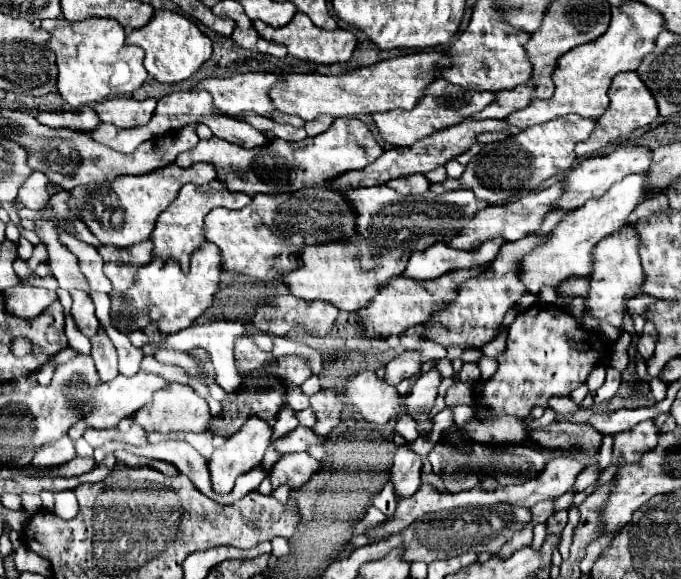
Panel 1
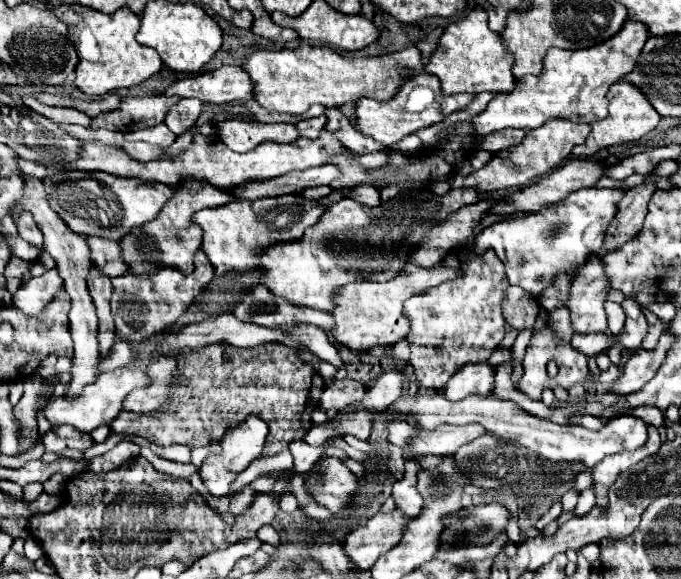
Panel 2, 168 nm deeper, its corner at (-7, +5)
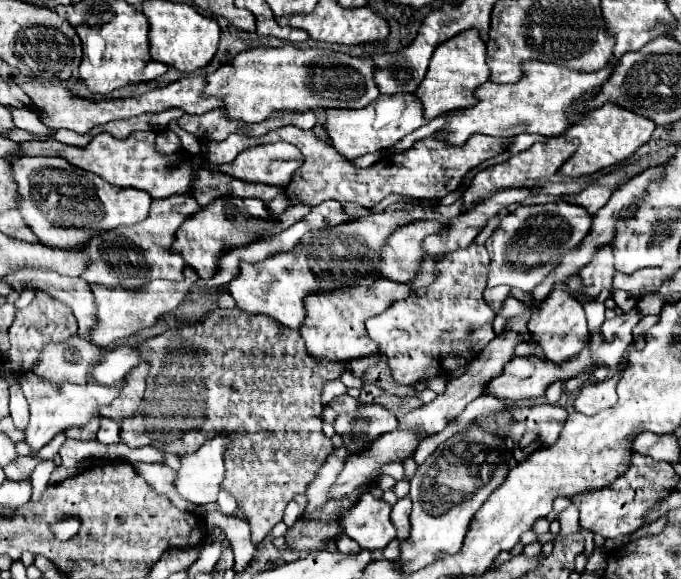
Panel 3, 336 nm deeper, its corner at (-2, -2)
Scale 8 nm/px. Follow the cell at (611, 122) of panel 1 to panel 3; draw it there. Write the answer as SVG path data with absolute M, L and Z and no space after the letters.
M604 104L588 116L588 120L580 120L574 124L574 128L566 134L566 138L578 140L578 150L562 164L560 172L568 176L582 176L598 172L606 166L612 166L624 158L628 158L632 152L636 152L638 146L646 144L654 132L656 124L652 120L646 120L626 108L620 108L618 104Z

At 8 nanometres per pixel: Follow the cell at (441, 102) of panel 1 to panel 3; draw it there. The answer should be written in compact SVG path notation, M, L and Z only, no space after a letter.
M412 92L402 94L380 94L374 102L360 110L328 110L326 114L326 130L334 142L334 148L344 158L358 158L366 152L380 152L394 146L406 134L424 126L428 120L424 118L422 102Z

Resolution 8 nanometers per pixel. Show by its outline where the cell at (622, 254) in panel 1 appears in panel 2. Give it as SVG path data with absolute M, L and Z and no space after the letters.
M591 257L579 273L569 275L571 289L567 309L571 311L571 327L573 333L605 333L607 331L607 315L605 315L605 299L609 289L609 279L605 277L603 263L597 257Z

